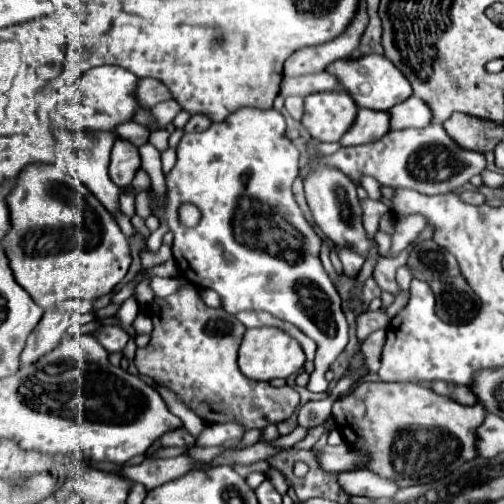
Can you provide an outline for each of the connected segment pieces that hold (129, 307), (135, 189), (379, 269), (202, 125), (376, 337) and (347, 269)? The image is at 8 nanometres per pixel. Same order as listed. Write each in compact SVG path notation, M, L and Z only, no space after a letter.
M132 296L132 298L128 298L128 300L120 306L116 318L120 320L122 326L130 326L130 324L134 322L134 304L136 304L136 298Z
M138 170L136 176L134 176L134 180L130 182L130 186L124 188L124 190L130 190L132 194L138 194L138 192L142 192L142 190L148 190L148 186L150 186L148 174L146 174L144 170Z
M400 254L396 260L378 256L378 262L376 262L376 266L374 266L372 278L376 280L376 284L378 284L382 290L388 290L388 292L392 292L392 294L398 292L394 274L396 274L396 268L398 268L400 264L404 264L404 254Z
M196 114L196 116L192 116L192 118L188 120L188 124L184 126L184 132L202 132L202 130L206 130L210 124L212 124L210 118L206 118L204 114Z
M377 330L372 333L362 344L361 352L366 356L369 374L375 374L380 368L380 358L383 345L386 341L386 331Z
M340 250L338 258L340 258L342 266L344 266L344 276L356 278L360 268L362 268L362 264L364 264L364 258L354 250Z

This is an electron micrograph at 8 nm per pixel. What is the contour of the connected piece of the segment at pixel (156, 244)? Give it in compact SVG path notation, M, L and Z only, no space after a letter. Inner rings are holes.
M160 221L159 228L151 233L147 238L147 250L156 252L162 245L162 238L169 231L169 228L165 222Z

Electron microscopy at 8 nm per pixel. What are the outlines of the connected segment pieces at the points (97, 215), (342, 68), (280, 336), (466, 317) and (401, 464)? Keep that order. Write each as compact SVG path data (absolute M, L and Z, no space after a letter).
M34 162L26 166L6 196L6 204L10 212L10 230L2 238L2 248L6 250L16 282L26 288L32 300L44 310L50 310L68 298L92 302L104 294L110 294L126 276L132 262L128 238L120 232L114 216L94 198L94 194L80 180L64 174L56 164Z
M366 54L360 58L348 58L348 60L338 60L332 62L326 72L334 74L344 90L352 96L352 100L360 108L370 108L370 110L390 110L392 106L404 102L406 98L412 96L410 82L404 78L404 74L382 54Z
M250 328L244 334L244 340L240 344L238 352L238 366L240 372L250 380L272 380L272 378L288 378L290 374L296 374L304 368L306 356L298 342L284 334L278 328Z
M432 238L430 240L418 240L408 254L406 266L410 268L414 278L430 282L430 288L436 294L436 314L440 320L444 320L448 324L466 324L472 320L472 316L476 314L476 310L480 306L480 300L470 290L466 280L462 278L462 274L458 270L458 262L450 252L440 248Z
M360 382L346 396L340 396L332 414L338 424L338 432L344 434L344 440L356 450L366 450L372 456L368 470L374 470L382 478L394 480L398 486L414 486L434 482L452 474L462 466L462 462L470 462L470 458L478 456L476 448L476 430L480 422L484 422L488 410L482 404L462 406L446 396L436 394L428 386L420 384L386 384L386 382Z

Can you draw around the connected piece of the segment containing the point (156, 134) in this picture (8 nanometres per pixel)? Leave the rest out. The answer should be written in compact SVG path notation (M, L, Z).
M154 130L150 134L150 144L154 144L158 150L164 150L168 146L168 130Z

